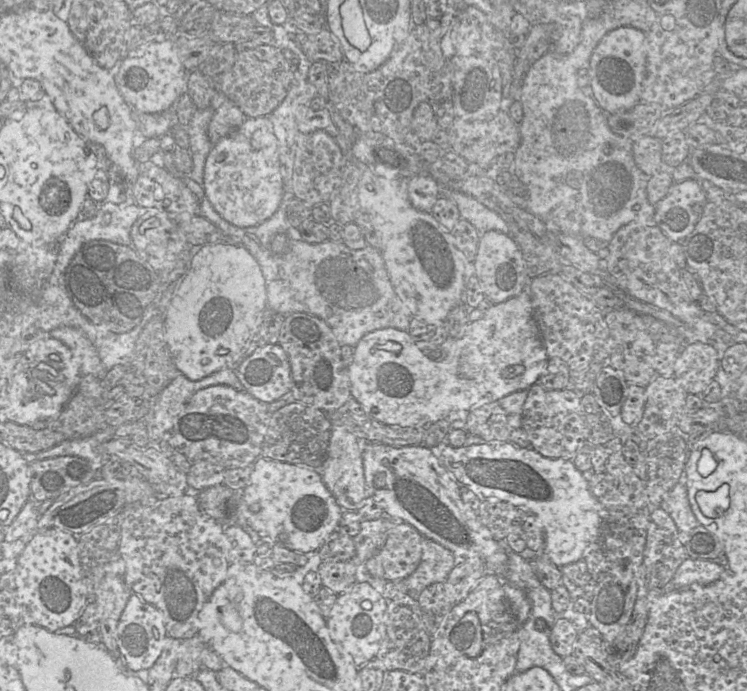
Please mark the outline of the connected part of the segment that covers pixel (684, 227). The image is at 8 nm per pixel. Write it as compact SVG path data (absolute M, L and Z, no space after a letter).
M698 181L674 182L668 194L656 204L656 225L672 242L682 242L700 220L707 202Z

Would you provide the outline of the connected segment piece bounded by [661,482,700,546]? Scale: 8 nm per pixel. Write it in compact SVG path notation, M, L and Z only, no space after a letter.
M678 482L665 495L661 507L673 519L679 532L679 539L685 546L691 531L700 525L691 510L686 486Z

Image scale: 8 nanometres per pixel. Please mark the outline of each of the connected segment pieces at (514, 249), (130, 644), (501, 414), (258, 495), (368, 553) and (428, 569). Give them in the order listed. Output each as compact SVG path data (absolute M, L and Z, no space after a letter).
M496 230L480 234L474 266L475 275L484 294L494 304L504 302L520 294L530 279L527 263L517 243L510 235Z
M131 593L117 626L117 647L127 667L133 671L151 668L160 656L167 636L163 613L139 595Z
M494 401L469 410L465 430L486 442L506 442L513 429L505 410Z
M259 457L251 466L246 487L237 493L237 508L228 524L249 526L261 538L281 543L298 553L313 553L336 530L343 509L325 486L320 468L308 468Z
M388 516L362 521L360 532L353 538L356 554L350 561L356 567L356 581L369 583L382 595L387 580L372 576L367 569L366 561L384 546L388 534L396 522L403 521L395 521Z
M424 537L418 567L405 579L408 595L417 599L429 585L444 582L456 565L455 555L443 545Z

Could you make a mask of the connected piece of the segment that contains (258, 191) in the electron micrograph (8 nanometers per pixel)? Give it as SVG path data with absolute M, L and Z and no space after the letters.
M269 117L246 118L239 127L212 146L205 161L202 186L217 213L234 226L256 226L277 211L284 183L278 140Z

